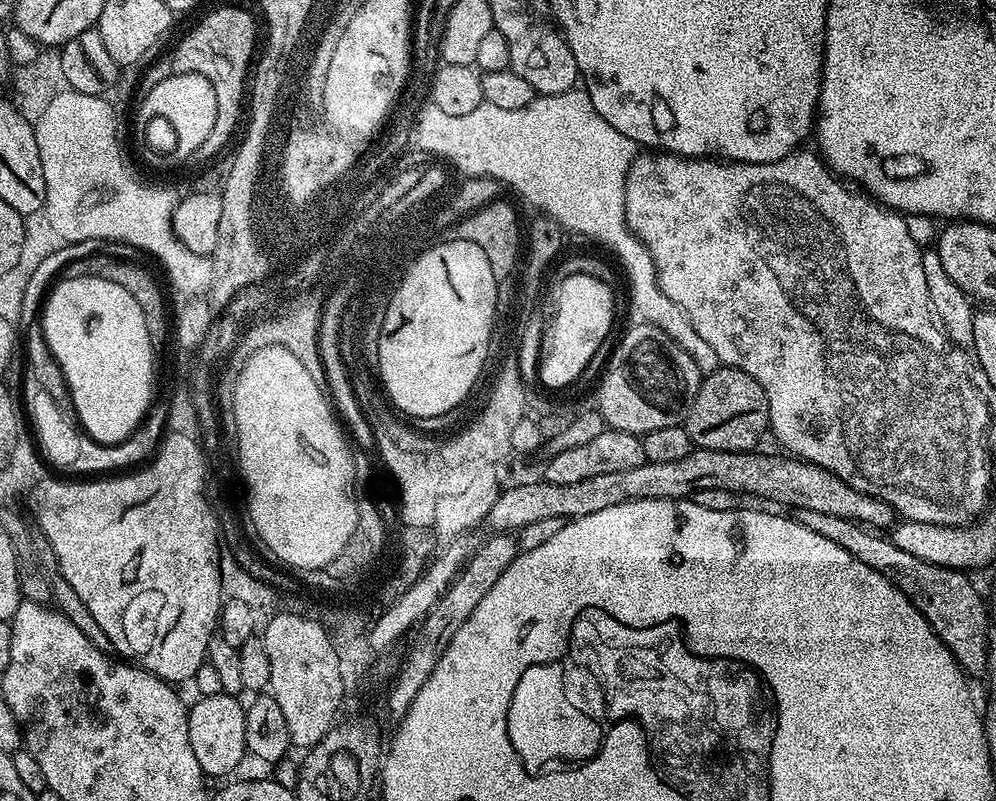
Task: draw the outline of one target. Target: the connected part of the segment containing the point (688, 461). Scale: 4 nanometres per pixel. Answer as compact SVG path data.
M693 447L692 452L674 462L650 461L642 466L634 466L634 470L598 474L595 478L586 478L586 482L573 482L571 486L558 486L537 478L529 484L503 489L491 507L486 524L495 533L518 532L546 518L576 520L579 516L598 514L598 510L606 510L606 506L618 506L622 502L682 500L707 488L739 492L745 497L765 496L776 504L789 504L792 510L818 510L819 513L856 521L872 530L888 530L897 523L898 514L882 498L854 490L854 486L838 478L838 474L808 460L779 455L763 456L760 450L727 452Z

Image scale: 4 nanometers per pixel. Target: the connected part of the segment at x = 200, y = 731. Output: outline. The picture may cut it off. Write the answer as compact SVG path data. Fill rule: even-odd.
M219 692L213 696L200 696L196 705L188 708L190 746L198 766L202 766L205 777L228 776L243 760L246 760L246 711L235 695Z

